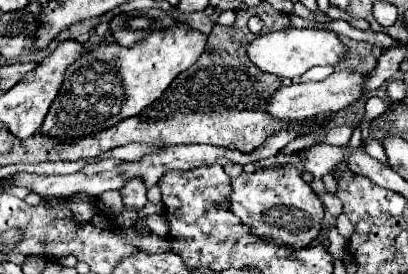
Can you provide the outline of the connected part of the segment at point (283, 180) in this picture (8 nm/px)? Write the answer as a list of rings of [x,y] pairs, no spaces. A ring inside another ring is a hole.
[[[294,165],[284,169],[260,169],[256,173],[242,173],[232,179],[230,211],[244,221],[252,233],[262,237],[280,239],[292,247],[310,245],[322,231],[324,203],[314,195],[312,187],[302,181],[300,171]]]

